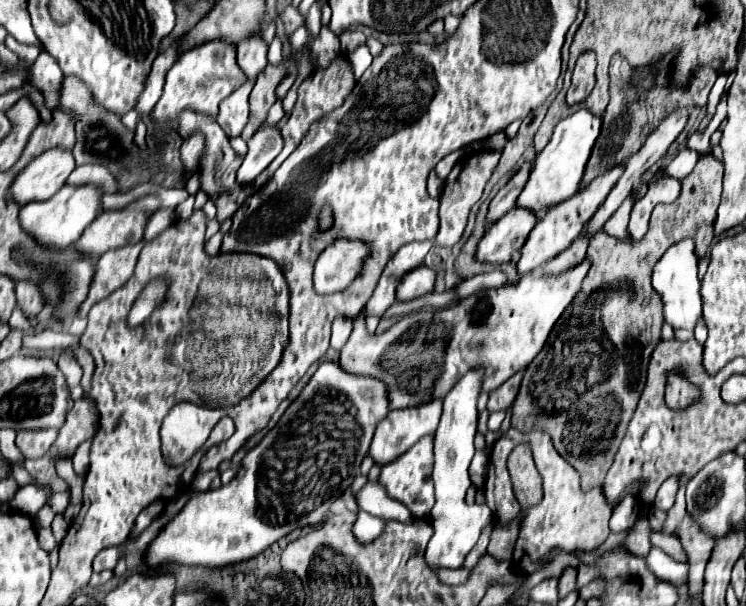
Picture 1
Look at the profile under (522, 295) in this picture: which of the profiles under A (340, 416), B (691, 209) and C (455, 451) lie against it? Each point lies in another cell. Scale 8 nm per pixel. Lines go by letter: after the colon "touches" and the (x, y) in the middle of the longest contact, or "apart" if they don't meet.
A: touches (370, 377)
B: touches (561, 313)
C: touches (462, 377)

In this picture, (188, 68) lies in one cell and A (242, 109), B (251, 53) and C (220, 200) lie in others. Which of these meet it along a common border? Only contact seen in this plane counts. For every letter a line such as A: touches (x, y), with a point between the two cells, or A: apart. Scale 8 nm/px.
A: touches (226, 97)
B: touches (238, 64)
C: touches (197, 112)

